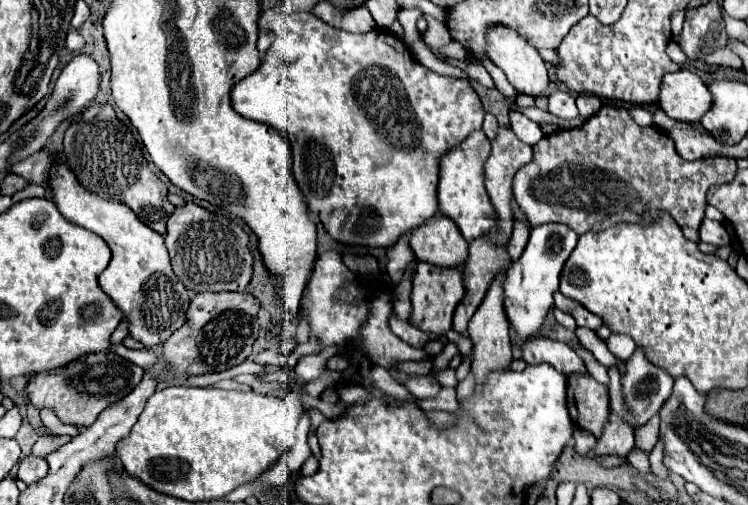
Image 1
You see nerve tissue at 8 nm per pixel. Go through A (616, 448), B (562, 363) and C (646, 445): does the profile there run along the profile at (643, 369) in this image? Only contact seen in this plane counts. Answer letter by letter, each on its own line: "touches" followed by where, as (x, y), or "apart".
A: touches (629, 425)
B: apart
C: touches (646, 422)

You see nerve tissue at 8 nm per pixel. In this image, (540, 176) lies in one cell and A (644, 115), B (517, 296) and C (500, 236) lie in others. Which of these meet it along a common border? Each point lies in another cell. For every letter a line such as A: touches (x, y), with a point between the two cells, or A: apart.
A: touches (634, 120)
B: touches (560, 223)
C: touches (519, 169)

